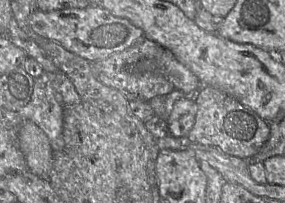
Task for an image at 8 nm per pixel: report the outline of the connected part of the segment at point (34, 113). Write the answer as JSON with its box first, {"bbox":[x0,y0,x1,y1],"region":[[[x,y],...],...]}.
{"bbox":[18,71,82,151],"region":[[[44,71],[34,79],[31,99],[18,112],[44,131],[53,151],[61,150],[64,108],[80,103],[82,98],[63,72]]]}

